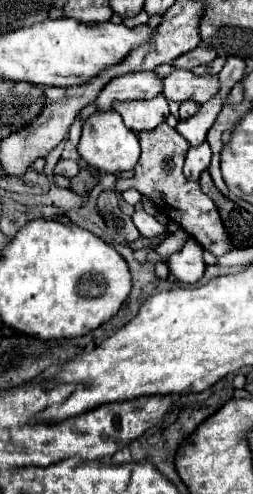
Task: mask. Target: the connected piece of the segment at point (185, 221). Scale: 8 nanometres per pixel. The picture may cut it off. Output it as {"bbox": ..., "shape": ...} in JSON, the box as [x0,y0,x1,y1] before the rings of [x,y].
{"bbox":[122,122,232,256],"shape":[[[162,122],[152,132],[140,134],[140,146],[142,156],[134,168],[134,176],[130,178],[132,186],[124,186],[122,190],[136,188],[140,194],[146,194],[160,214],[178,222],[204,250],[212,252],[214,256],[222,256],[224,252],[228,252],[232,244],[228,242],[216,204],[200,190],[198,182],[190,182],[182,174],[182,164],[190,144],[180,136],[176,128],[170,128],[166,122]]]}

